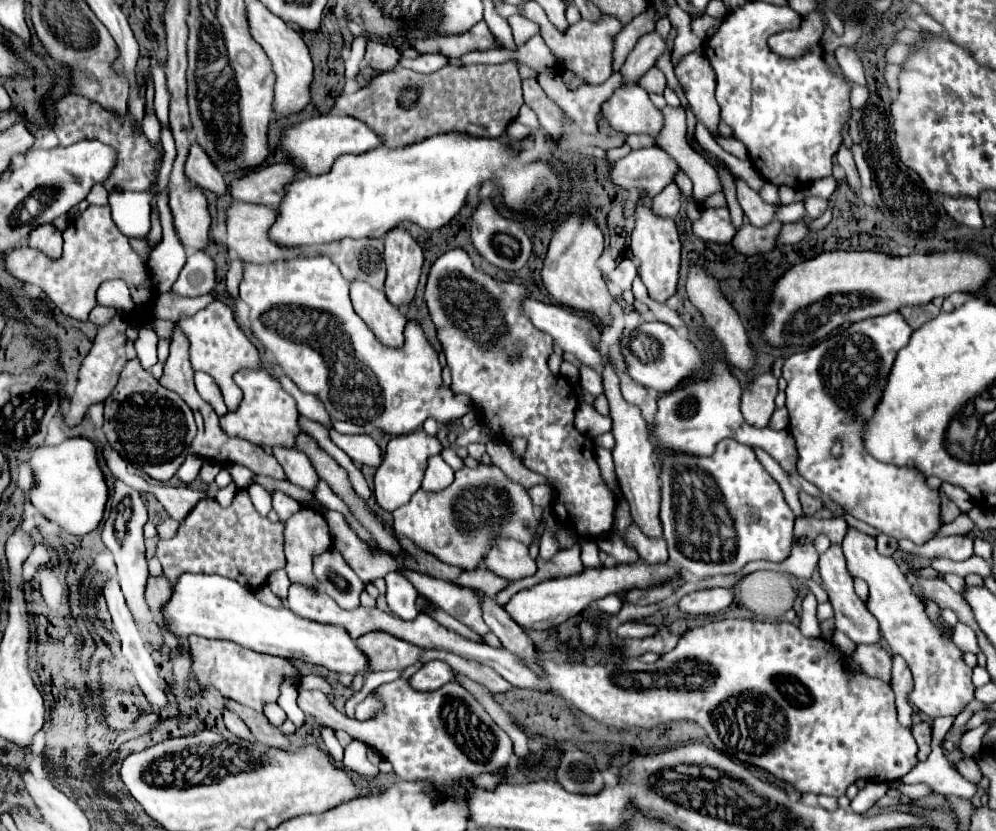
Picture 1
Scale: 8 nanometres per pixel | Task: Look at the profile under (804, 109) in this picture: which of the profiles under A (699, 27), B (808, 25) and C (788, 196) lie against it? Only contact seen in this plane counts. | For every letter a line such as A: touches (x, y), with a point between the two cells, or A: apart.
A: touches (715, 31)
B: touches (784, 56)
C: touches (791, 187)

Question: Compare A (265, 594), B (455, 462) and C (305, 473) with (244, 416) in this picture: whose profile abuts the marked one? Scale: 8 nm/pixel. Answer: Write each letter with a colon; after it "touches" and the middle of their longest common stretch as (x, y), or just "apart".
A: apart
B: apart
C: touches (284, 446)

